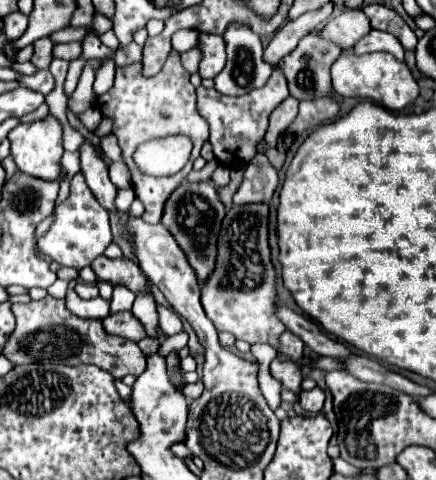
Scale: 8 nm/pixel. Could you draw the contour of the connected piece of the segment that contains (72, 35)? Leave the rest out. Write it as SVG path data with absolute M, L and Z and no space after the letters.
M69 26L68 28L65 28L63 30L60 30L58 32L52 33L49 38L57 43L68 43L71 41L79 41L81 42L85 35L89 32L95 32L94 29L87 29L87 28L73 28Z

